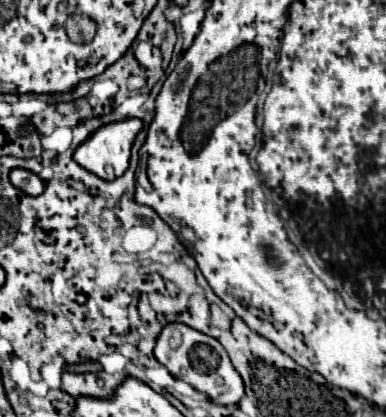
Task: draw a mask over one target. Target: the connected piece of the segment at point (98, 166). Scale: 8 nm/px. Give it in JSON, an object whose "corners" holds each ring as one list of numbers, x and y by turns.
{"corners":[[139,118,107,124,75,150,73,160,103,180,115,180,127,170,131,146,141,128]]}

